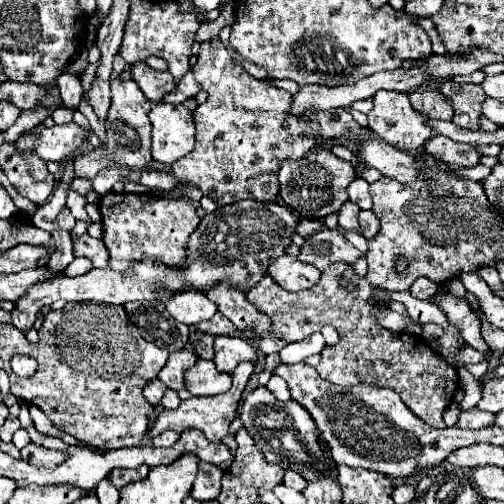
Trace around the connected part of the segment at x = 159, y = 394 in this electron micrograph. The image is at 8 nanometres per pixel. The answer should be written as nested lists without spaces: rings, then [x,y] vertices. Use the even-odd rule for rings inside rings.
[[[155,378],[153,382],[149,382],[149,384],[145,386],[143,396],[145,396],[151,404],[159,404],[161,398],[163,398],[163,394],[165,394],[165,390],[167,390],[167,386],[165,386],[159,378]]]

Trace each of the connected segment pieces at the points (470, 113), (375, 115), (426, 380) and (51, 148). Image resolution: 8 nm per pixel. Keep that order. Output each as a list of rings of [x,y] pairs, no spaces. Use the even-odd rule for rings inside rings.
[[[447,80],[441,84],[443,94],[453,100],[453,124],[467,128],[467,130],[481,130],[479,116],[481,105],[485,100],[485,92],[481,90],[481,84],[457,84],[453,80]]]
[[[395,90],[377,92],[373,98],[373,110],[367,116],[369,116],[369,128],[379,138],[383,138],[387,144],[391,144],[399,150],[405,150],[409,154],[415,154],[415,150],[423,148],[425,142],[433,136],[431,126],[427,126],[429,120],[419,110],[413,110],[405,92],[395,92]]]
[[[345,262],[327,266],[327,270],[321,274],[321,282],[303,292],[287,292],[277,286],[277,282],[269,278],[269,274],[265,274],[257,282],[257,286],[247,290],[245,296],[253,306],[257,306],[257,310],[269,314],[269,320],[273,320],[273,330],[265,338],[257,338],[253,330],[245,330],[243,336],[263,354],[273,354],[291,342],[311,336],[325,324],[331,324],[339,332],[339,342],[333,346],[325,346],[323,358],[317,368],[321,378],[341,386],[353,386],[361,382],[389,386],[401,396],[401,400],[415,416],[419,416],[433,428],[445,428],[443,412],[451,404],[459,388],[457,370],[451,364],[445,366],[445,358],[441,354],[435,354],[429,342],[425,342],[423,338],[407,332],[385,330],[377,322],[377,314],[389,308],[391,300],[377,298],[375,292],[377,288],[369,286],[367,278],[355,274],[355,268]],[[341,276],[355,282],[357,292],[343,290],[339,286]]]
[[[75,122],[65,124],[65,126],[35,126],[27,132],[23,132],[15,146],[19,150],[33,150],[37,152],[43,160],[53,160],[53,162],[63,162],[67,160],[71,154],[75,154],[75,150],[79,150],[83,146],[83,140],[87,140],[87,132],[77,126]]]

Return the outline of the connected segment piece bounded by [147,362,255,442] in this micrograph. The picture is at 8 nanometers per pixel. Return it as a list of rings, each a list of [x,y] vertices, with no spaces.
[[[241,362],[235,370],[233,370],[233,386],[229,388],[229,392],[221,394],[221,396],[193,396],[189,400],[181,400],[181,404],[175,410],[163,410],[159,414],[159,418],[155,420],[155,424],[149,426],[147,430],[147,438],[155,438],[157,434],[165,432],[165,430],[175,430],[175,432],[183,432],[187,428],[199,428],[203,430],[203,434],[207,436],[207,440],[217,442],[223,440],[229,434],[229,424],[231,420],[237,416],[237,404],[241,400],[241,392],[251,376],[251,372],[255,370],[255,362]]]

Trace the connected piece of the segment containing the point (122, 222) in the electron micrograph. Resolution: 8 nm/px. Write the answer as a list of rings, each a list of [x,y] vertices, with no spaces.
[[[115,194],[101,196],[99,210],[103,216],[103,242],[111,254],[109,268],[129,274],[133,262],[157,258],[169,268],[183,268],[189,260],[187,242],[199,226],[199,216],[189,198],[161,198],[153,194]]]

